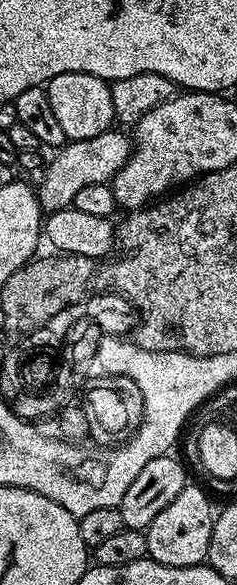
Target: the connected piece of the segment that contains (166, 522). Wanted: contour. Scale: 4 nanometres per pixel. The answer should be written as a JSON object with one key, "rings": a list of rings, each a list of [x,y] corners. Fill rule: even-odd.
{"rings":[[[188,484],[171,500],[144,531],[148,557],[168,566],[199,566],[208,559],[215,509],[201,486]]]}

